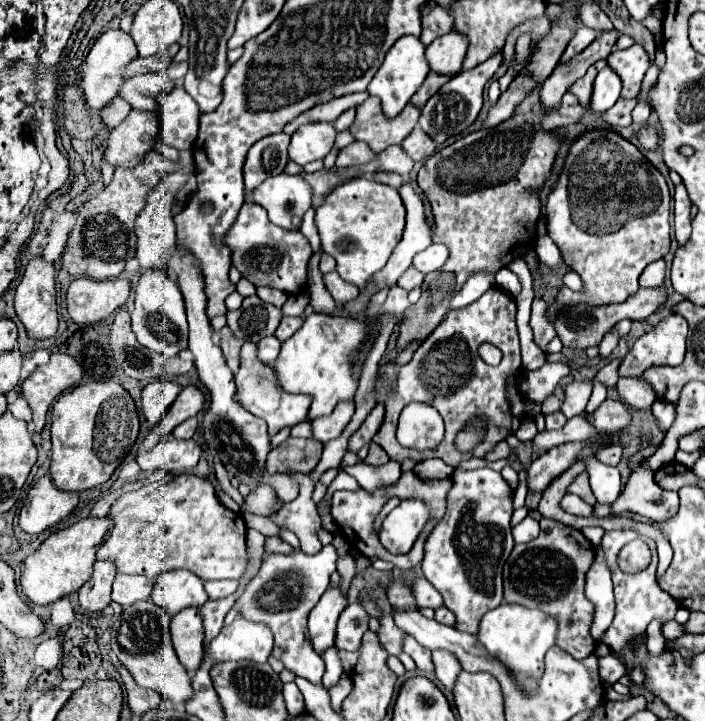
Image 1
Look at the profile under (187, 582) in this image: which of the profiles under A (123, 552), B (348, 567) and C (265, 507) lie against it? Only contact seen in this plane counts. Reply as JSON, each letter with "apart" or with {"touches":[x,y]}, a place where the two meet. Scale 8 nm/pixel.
{"A":{"touches":[182,568]},"B":"apart","C":"apart"}

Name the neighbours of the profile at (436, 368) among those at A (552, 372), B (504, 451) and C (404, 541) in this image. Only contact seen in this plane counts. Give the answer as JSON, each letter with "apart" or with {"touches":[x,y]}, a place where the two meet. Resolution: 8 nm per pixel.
{"A":{"touches":[519,387]},"B":{"touches":[493,448]},"C":"apart"}

